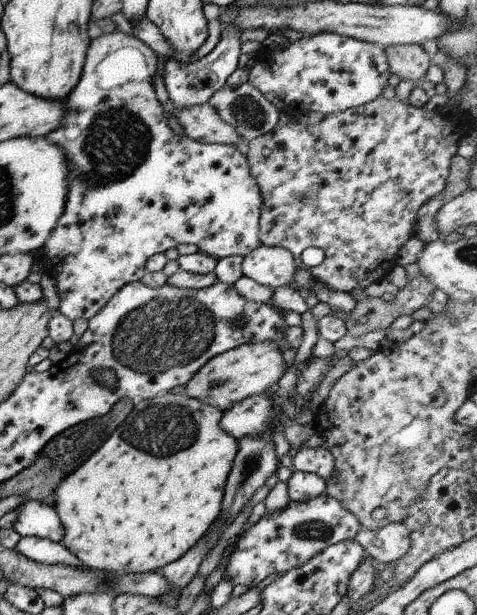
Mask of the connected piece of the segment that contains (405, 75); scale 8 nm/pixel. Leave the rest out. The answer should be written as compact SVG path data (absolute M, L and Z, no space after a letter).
M418 44L390 46L385 49L385 54L390 73L405 80L425 80L427 70L433 65L422 45Z

